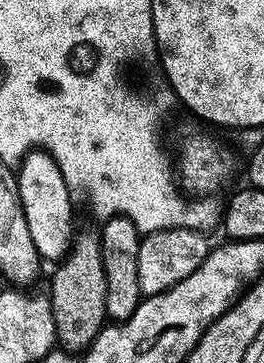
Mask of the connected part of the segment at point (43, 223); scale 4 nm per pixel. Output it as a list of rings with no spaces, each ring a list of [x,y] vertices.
[[[33,150],[21,158],[16,178],[25,221],[40,258],[46,262],[47,260],[53,261],[52,263],[60,262],[69,252],[75,236],[75,228],[73,229],[70,223],[73,219],[71,205],[73,199],[62,172],[49,153],[45,150]]]

